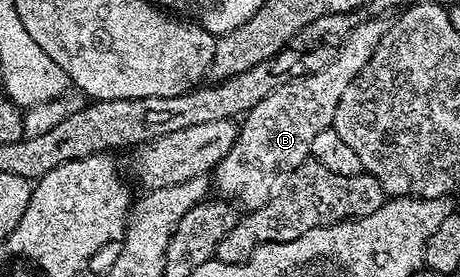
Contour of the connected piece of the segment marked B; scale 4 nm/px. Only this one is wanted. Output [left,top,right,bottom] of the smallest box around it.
[213,16,389,211]

